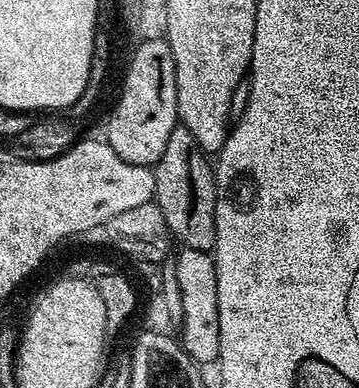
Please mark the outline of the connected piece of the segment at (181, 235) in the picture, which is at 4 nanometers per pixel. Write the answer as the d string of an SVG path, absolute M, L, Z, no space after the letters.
M177 124L169 136L169 144L165 144L165 152L161 152L155 171L155 196L153 201L165 212L165 224L169 224L171 237L180 247L189 250L214 251L215 248L215 172L208 155L193 140L189 128Z

